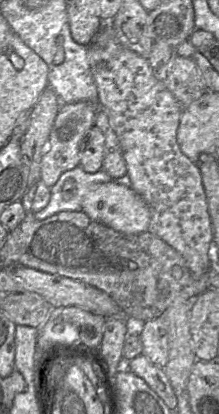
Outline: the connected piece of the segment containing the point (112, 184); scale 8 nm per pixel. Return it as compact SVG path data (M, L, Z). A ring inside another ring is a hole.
M115 180L93 187L82 201L89 218L125 234L148 232L149 208L131 187Z

